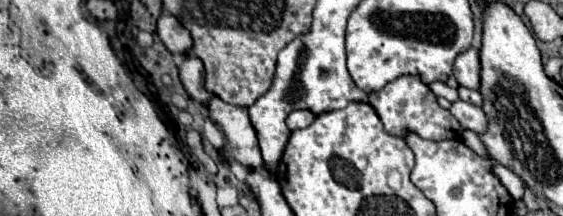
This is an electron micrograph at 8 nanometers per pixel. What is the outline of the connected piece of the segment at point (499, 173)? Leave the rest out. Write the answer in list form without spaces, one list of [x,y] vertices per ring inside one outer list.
[[[495,164],[493,174],[507,186],[507,190],[509,190],[511,196],[513,196],[513,200],[523,200],[525,186],[523,186],[521,178],[519,178],[515,172],[511,172],[509,168],[505,168],[505,166],[501,166],[501,164]]]

